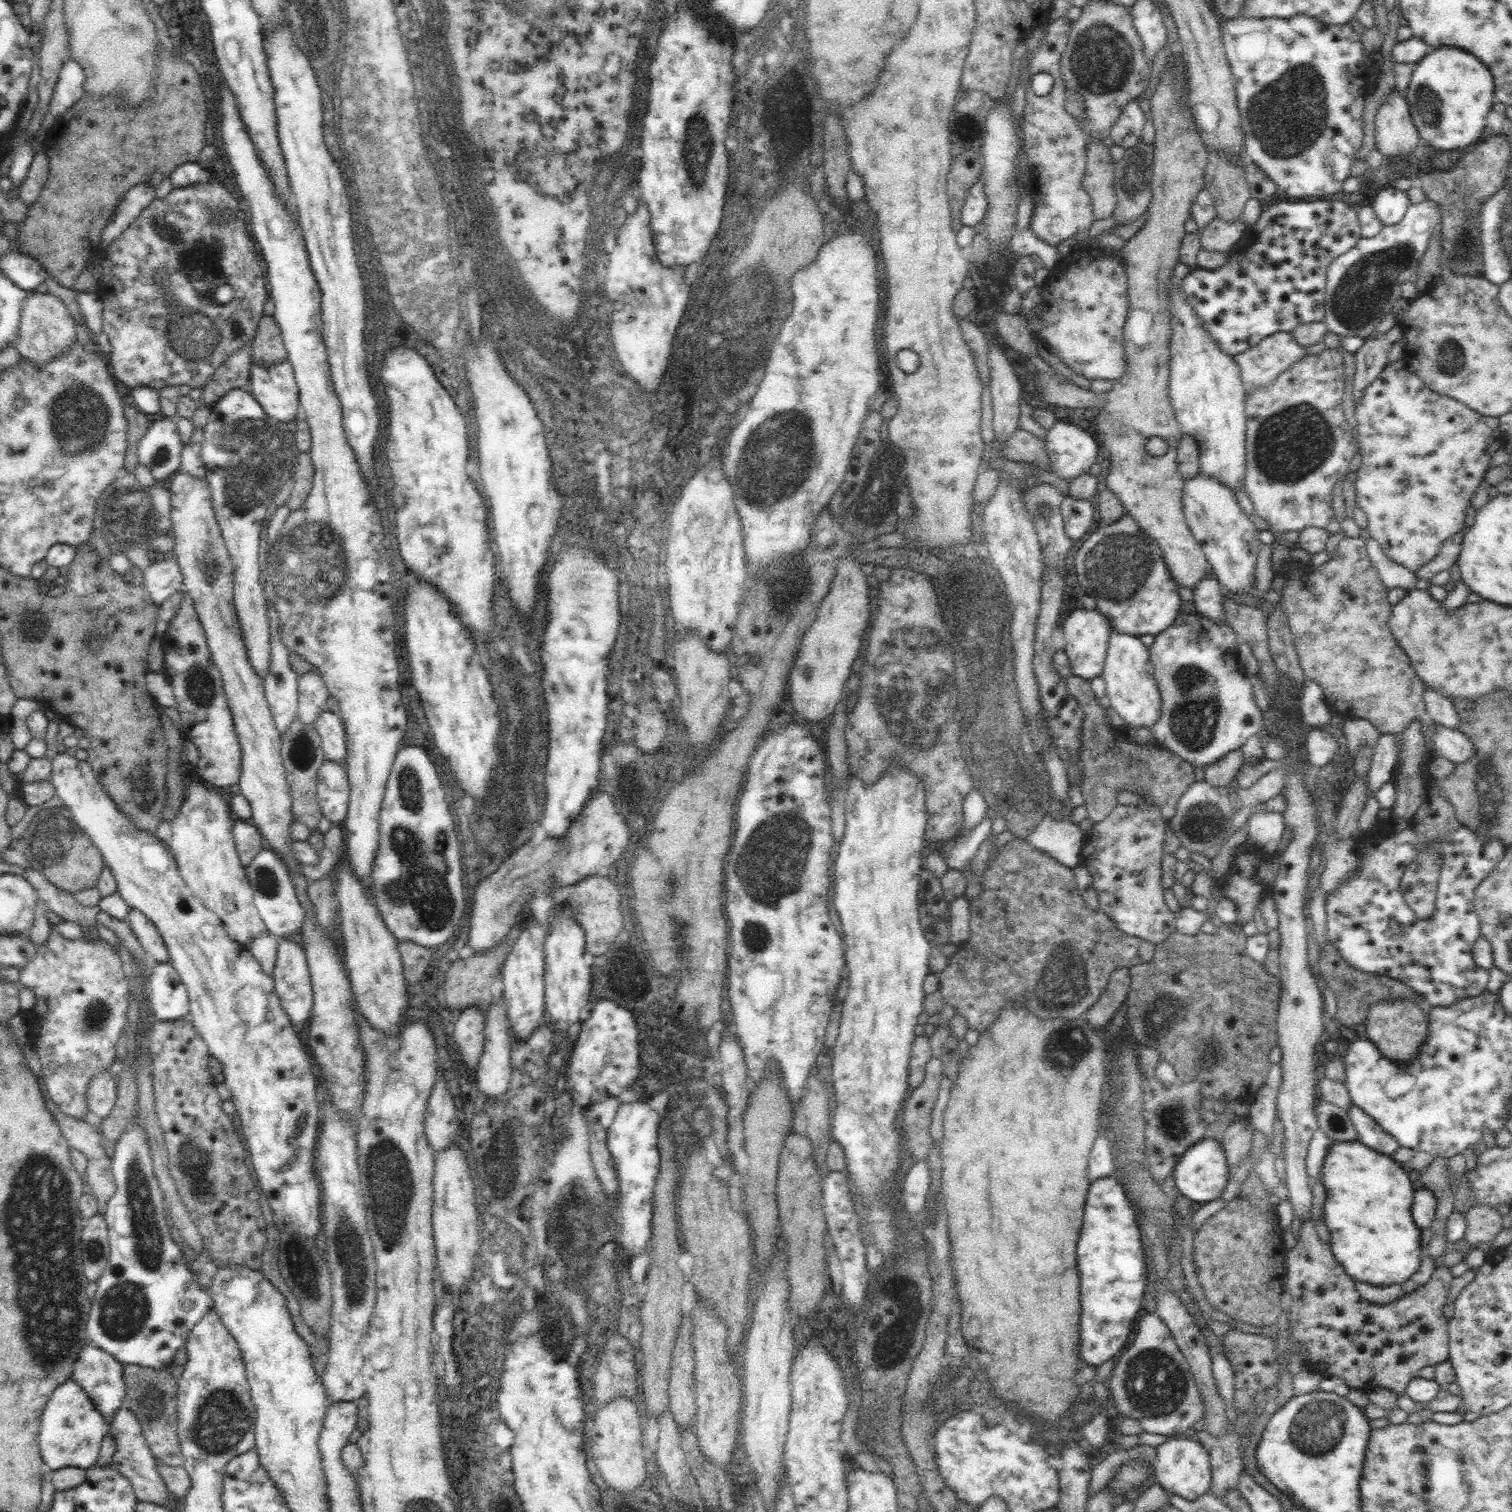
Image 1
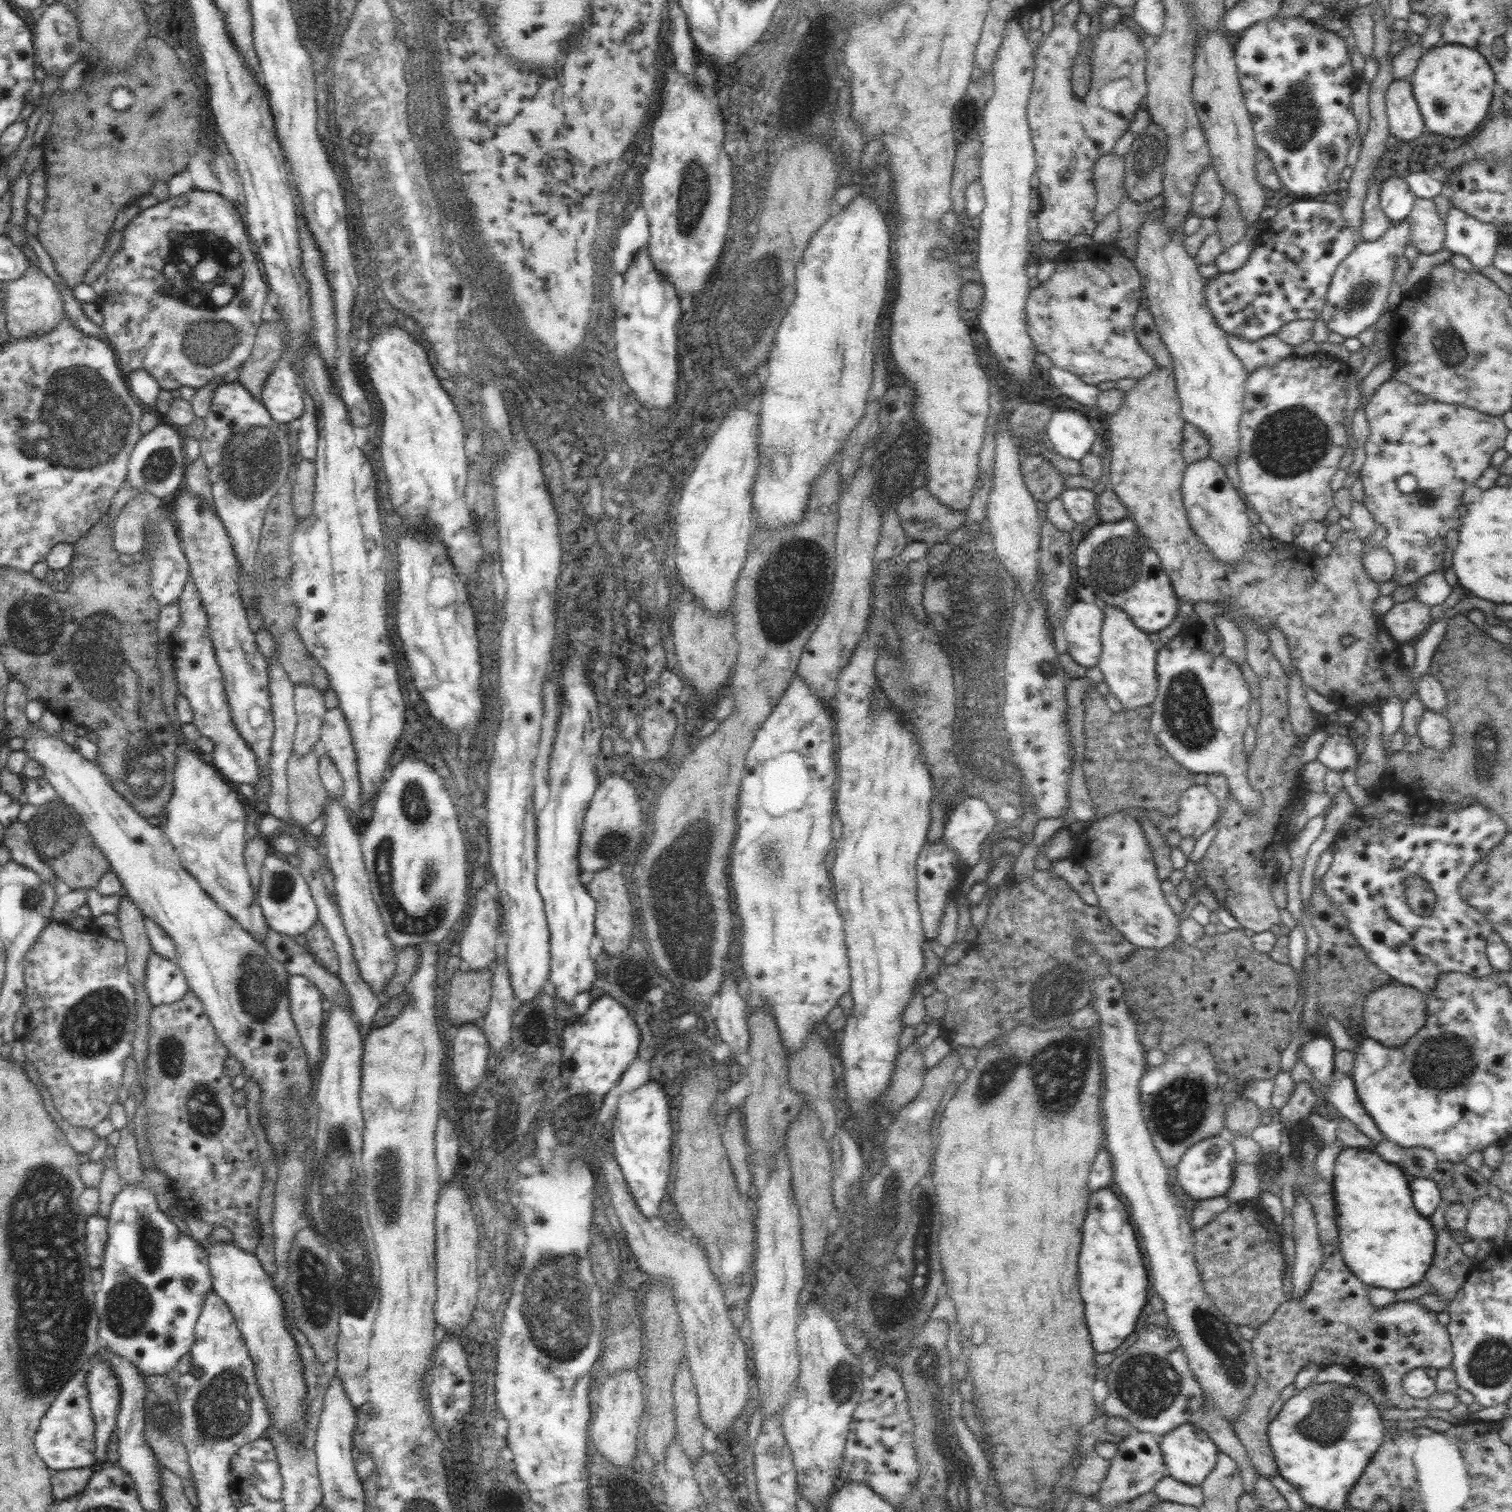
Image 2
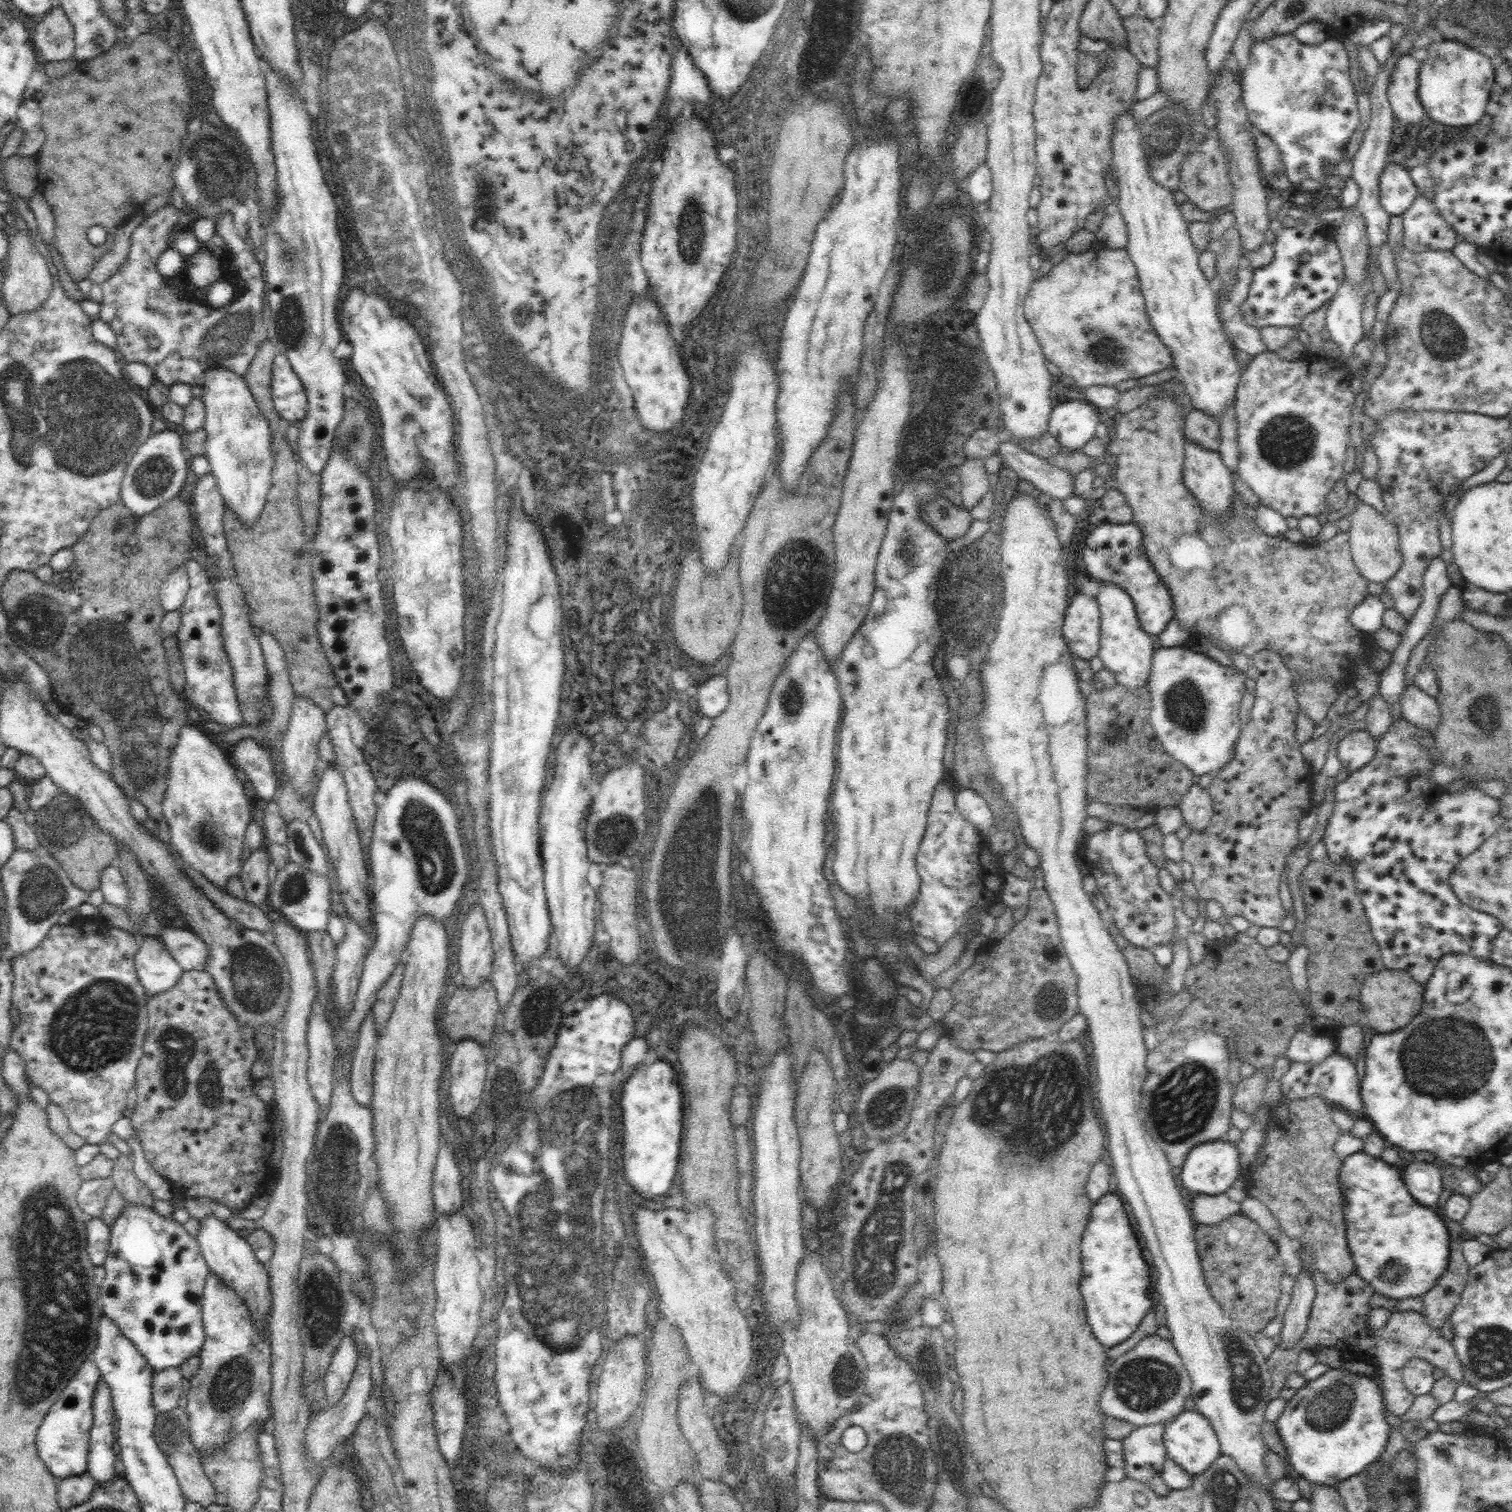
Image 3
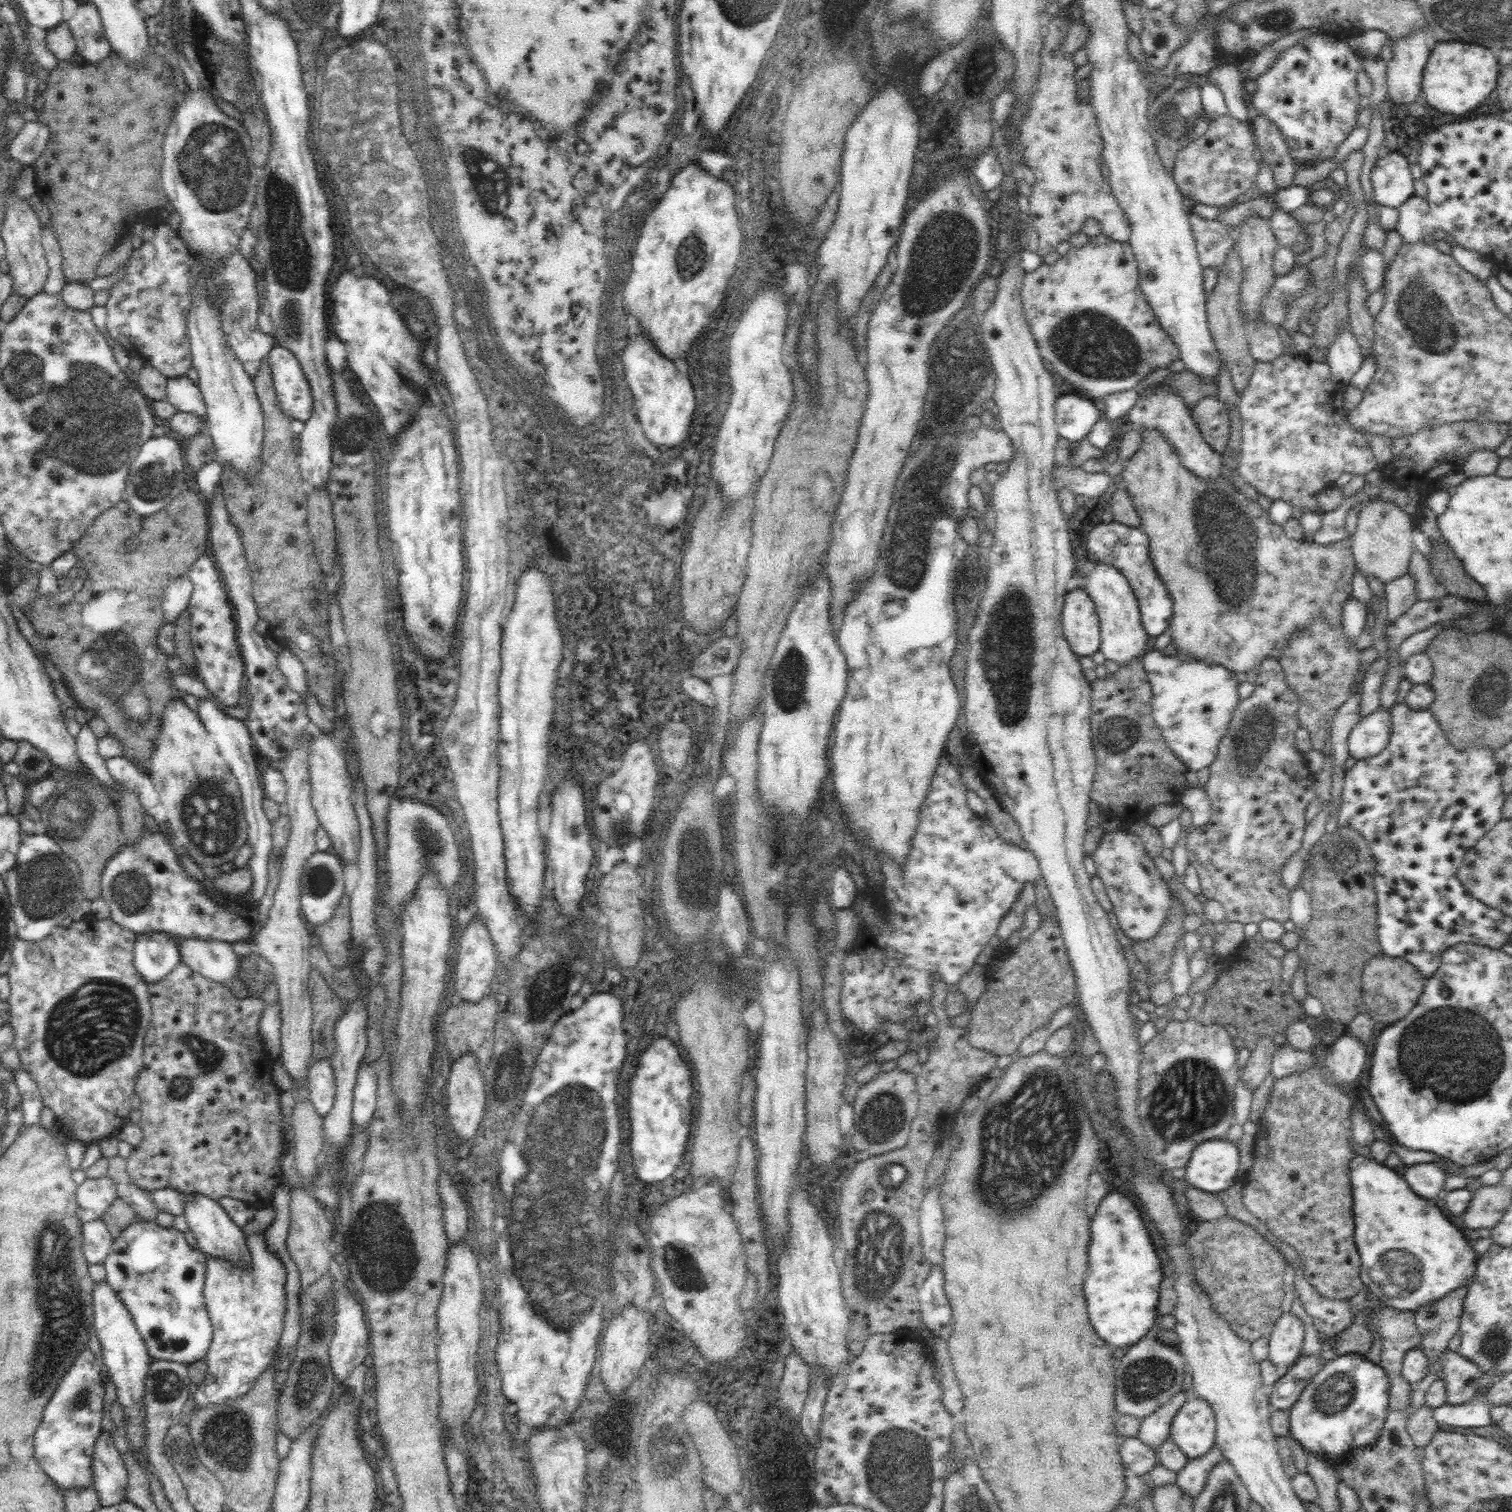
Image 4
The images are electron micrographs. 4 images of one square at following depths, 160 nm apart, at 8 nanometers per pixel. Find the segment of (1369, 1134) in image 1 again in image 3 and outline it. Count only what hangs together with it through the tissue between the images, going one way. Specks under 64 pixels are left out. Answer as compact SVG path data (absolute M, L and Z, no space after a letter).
M1337 1049L1327 1059L1321 1063L1308 1064L1291 1061L1290 1069L1284 1073L1284 1077L1280 1080L1281 1092L1284 1097L1292 1100L1308 1099L1318 1095L1329 1104L1332 1104L1346 1112L1356 1112L1362 1114L1365 1110L1363 1100L1360 1096L1360 1082L1356 1075L1356 1065L1354 1060L1346 1058Z

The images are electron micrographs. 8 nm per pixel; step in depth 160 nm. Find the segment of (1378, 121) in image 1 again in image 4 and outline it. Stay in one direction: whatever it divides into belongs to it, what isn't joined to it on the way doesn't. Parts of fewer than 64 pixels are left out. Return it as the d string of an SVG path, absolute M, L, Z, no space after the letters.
M1426 26L1414 34L1392 42L1393 59L1387 62L1387 91L1398 104L1417 102L1430 49L1426 46Z

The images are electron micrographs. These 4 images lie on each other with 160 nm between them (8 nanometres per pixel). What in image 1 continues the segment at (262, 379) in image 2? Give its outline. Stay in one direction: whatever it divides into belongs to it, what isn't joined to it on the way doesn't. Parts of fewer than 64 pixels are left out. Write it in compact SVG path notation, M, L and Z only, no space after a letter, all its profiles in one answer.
M264 315L260 320L251 347L253 364L273 365L287 360L287 350L282 342L280 328L272 315Z

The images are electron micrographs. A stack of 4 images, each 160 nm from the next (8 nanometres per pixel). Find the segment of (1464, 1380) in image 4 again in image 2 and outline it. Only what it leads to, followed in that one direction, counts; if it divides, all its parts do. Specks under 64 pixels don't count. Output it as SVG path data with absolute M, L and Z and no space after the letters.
M1323 1246L1322 1268L1316 1272L1312 1286L1301 1299L1285 1300L1270 1317L1256 1330L1252 1349L1254 1349L1258 1378L1253 1393L1248 1397L1243 1411L1237 1416L1233 1430L1251 1458L1258 1475L1266 1480L1279 1474L1276 1459L1269 1443L1267 1430L1271 1423L1272 1404L1279 1399L1280 1392L1294 1382L1297 1372L1307 1364L1314 1363L1323 1368L1327 1365L1342 1364L1355 1371L1360 1368L1374 1368L1382 1377L1385 1396L1392 1407L1408 1409L1415 1406L1417 1400L1412 1398L1403 1387L1403 1378L1415 1368L1443 1369L1453 1364L1453 1349L1446 1325L1438 1322L1437 1313L1418 1303L1417 1299L1394 1301L1390 1305L1376 1308L1371 1302L1368 1288L1348 1269L1338 1248Z

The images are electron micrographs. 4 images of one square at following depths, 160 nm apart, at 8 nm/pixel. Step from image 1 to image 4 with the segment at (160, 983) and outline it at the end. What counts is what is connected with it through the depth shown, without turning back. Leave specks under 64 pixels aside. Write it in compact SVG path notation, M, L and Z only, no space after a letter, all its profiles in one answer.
M165 932L140 933L133 950L133 963L147 983L158 982L181 962L175 938Z

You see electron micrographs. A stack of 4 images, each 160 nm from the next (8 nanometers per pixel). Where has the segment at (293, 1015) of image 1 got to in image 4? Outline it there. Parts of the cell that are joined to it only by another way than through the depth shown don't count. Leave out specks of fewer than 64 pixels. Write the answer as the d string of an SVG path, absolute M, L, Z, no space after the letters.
M330 1057L316 1061L309 1068L307 1088L311 1103L316 1107L318 1114L325 1117L333 1107L336 1090L335 1074Z

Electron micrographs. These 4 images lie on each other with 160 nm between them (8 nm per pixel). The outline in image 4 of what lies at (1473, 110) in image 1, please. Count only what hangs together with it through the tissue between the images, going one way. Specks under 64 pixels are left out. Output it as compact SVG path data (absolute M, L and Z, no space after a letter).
M1452 40L1438 41L1424 67L1421 82L1423 102L1442 114L1464 116L1484 103L1497 87L1499 68L1498 57L1487 47Z

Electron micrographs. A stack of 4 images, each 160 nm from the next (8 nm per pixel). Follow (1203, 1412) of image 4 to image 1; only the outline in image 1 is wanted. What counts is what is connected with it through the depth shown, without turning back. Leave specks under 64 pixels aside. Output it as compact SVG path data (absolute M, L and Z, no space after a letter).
M1177 1435L1158 1445L1153 1458L1155 1480L1168 1494L1177 1494L1184 1500L1196 1500L1210 1492L1212 1457L1209 1451L1196 1439L1196 1436Z

